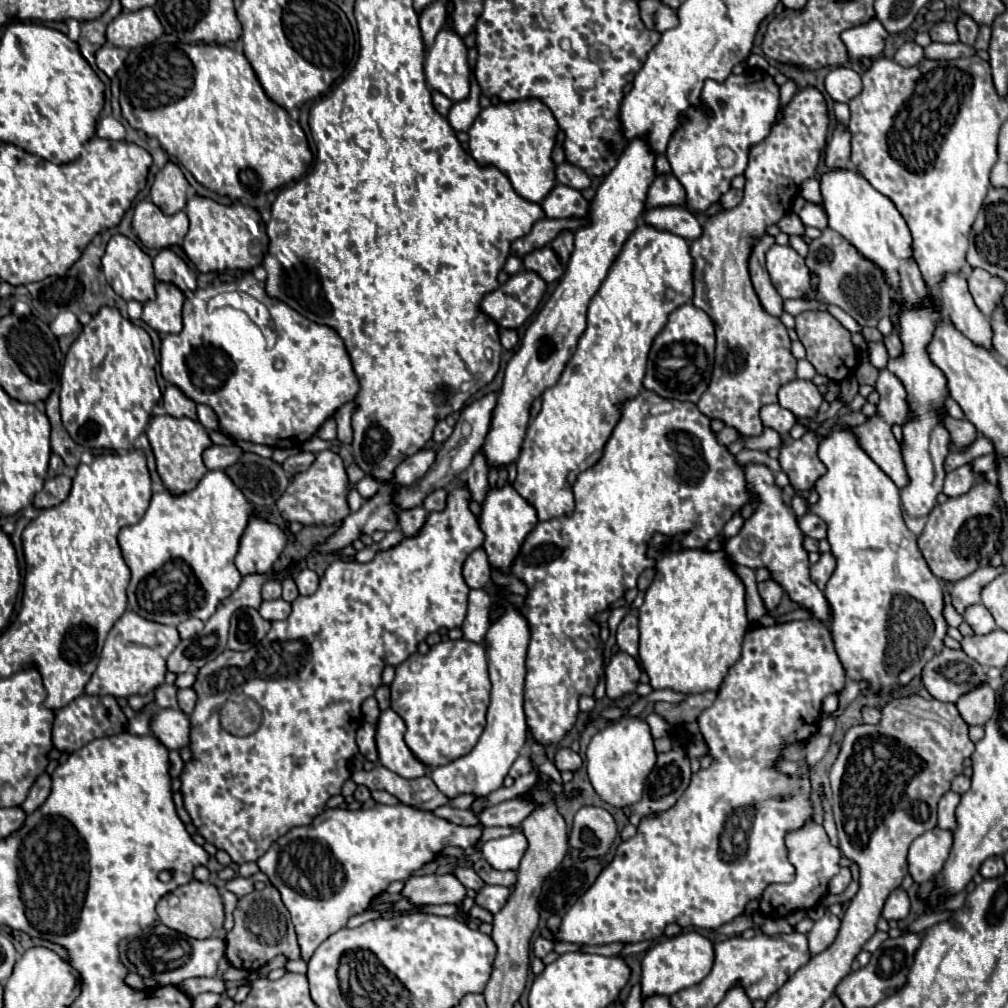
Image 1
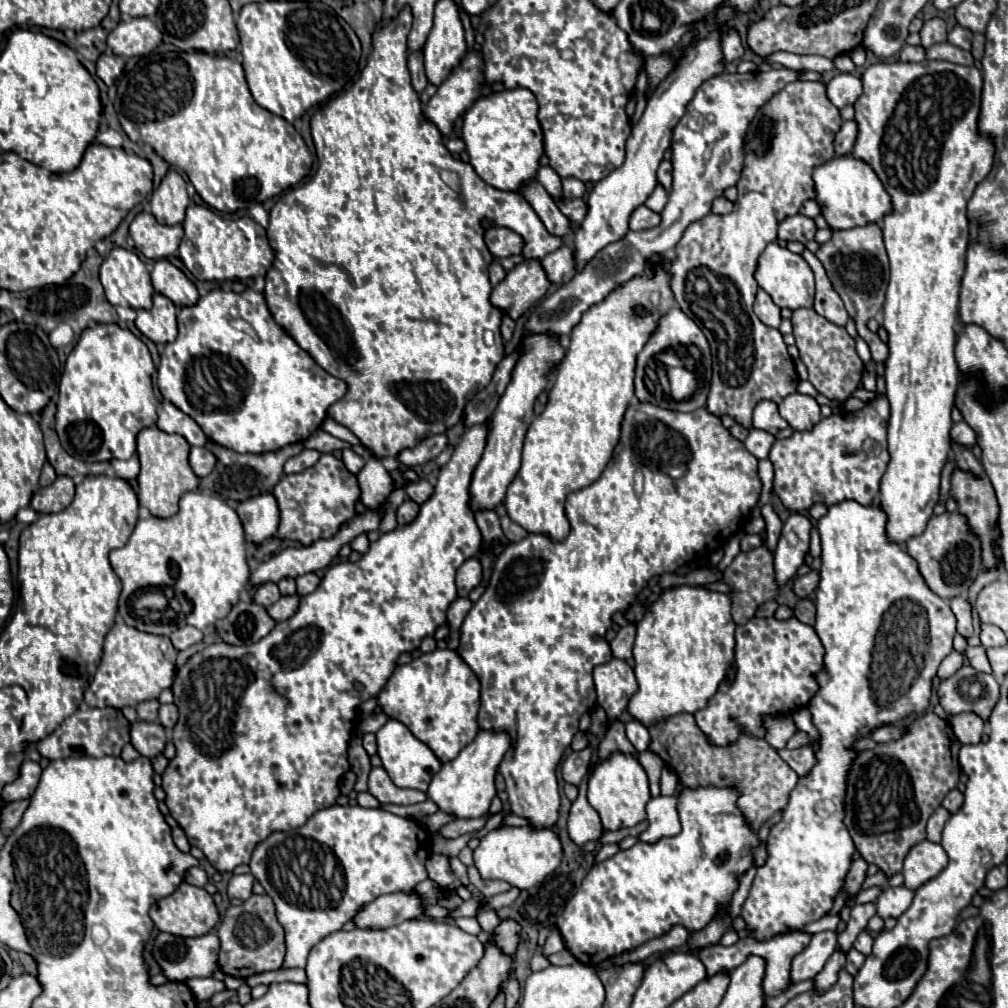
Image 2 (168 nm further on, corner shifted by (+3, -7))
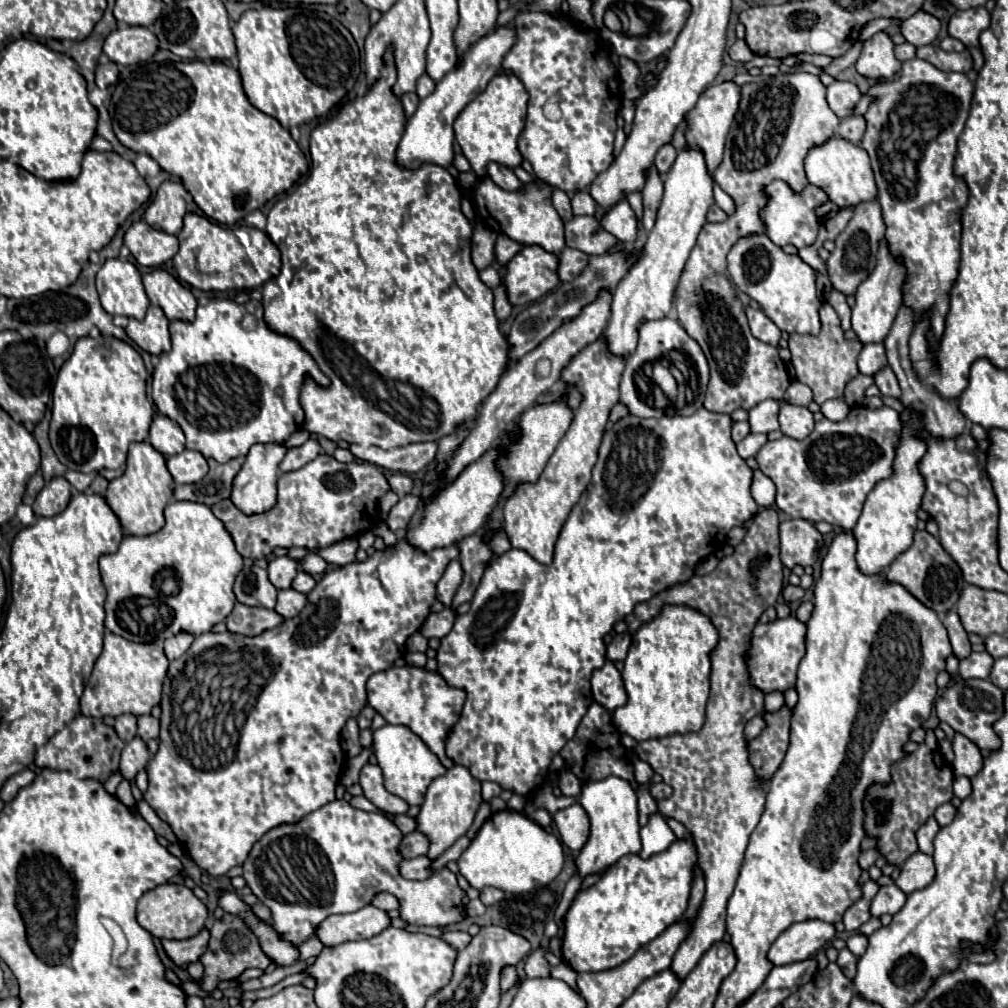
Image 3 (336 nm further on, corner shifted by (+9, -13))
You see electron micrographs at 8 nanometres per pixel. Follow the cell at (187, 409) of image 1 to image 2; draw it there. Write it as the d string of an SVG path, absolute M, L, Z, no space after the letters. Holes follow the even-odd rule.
M163 401L159 407L159 421L157 427L165 433L177 433L183 435L187 439L189 445L199 445L203 447L207 443L205 433L201 431L201 427L189 417L185 415L181 409L177 409L173 403Z

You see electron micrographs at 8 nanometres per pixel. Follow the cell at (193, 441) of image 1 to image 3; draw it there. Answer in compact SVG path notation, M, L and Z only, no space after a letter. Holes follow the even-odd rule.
M139 441L139 443L131 443L127 469L121 477L109 483L105 499L129 535L149 535L159 531L165 523L163 509L173 497L171 485L173 479L171 473L167 471L165 455L161 451L155 451L155 447L151 447L149 441Z

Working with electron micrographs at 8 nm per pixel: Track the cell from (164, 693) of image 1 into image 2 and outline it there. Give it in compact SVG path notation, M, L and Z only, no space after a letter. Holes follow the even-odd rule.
M153 699L153 701L143 701L141 705L137 705L137 707L135 707L137 717L139 717L141 721L155 723L155 721L157 721L157 705L159 705L159 701L157 701L157 699Z

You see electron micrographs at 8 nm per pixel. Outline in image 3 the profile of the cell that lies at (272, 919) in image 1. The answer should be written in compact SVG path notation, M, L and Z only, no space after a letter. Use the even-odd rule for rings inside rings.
M225 913L221 919L215 919L211 923L209 931L211 931L211 939L209 939L205 955L201 957L201 963L205 967L205 981L201 987L205 991L213 991L221 981L237 979L243 971L247 971L251 967L267 969L273 963L267 955L255 955L255 939L253 939L253 935L249 935L249 927L243 925L241 919Z

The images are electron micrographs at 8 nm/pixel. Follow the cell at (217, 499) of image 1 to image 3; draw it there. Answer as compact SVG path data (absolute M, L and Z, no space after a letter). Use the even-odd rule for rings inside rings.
M171 501L167 505L167 523L161 531L143 537L127 535L117 553L99 559L99 569L107 587L105 613L111 631L117 631L121 637L127 635L123 633L123 617L117 617L117 603L129 597L151 597L175 611L175 621L169 625L171 633L185 631L197 637L211 631L215 623L225 621L233 611L233 583L243 569L243 557L211 507L191 501Z

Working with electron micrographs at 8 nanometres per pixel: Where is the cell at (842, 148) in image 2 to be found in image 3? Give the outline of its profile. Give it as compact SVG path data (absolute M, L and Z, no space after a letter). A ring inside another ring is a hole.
M849 115L849 117L845 117L839 123L835 135L839 135L841 139L847 139L847 141L851 141L851 143L857 145L861 141L861 137L863 137L863 131L865 131L865 119L861 115L859 117Z

